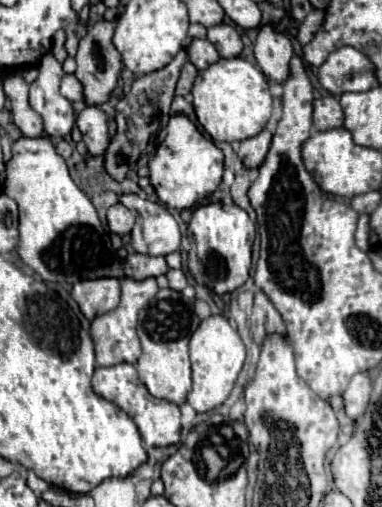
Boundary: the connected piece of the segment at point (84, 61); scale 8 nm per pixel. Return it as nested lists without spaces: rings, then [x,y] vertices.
[[[96,21],[94,25],[88,27],[88,33],[80,39],[80,47],[76,53],[76,77],[82,81],[84,85],[84,97],[88,105],[100,105],[104,101],[108,101],[112,89],[116,87],[116,81],[120,77],[120,53],[116,51],[116,47],[112,45],[112,35],[114,35],[114,23],[112,21]]]

